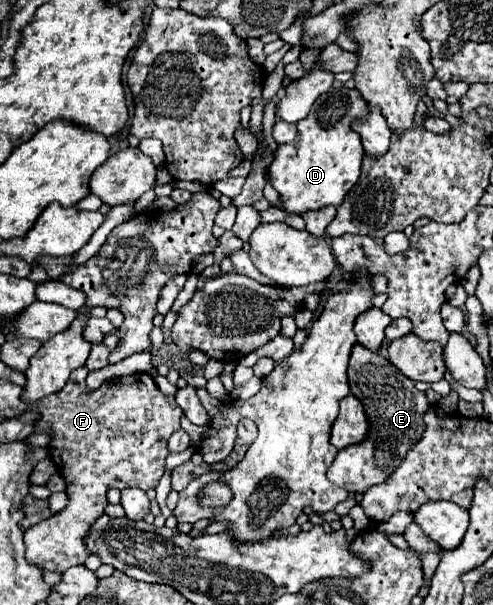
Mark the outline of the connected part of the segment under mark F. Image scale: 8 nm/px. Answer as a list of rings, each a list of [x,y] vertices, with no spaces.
[[[131,374],[107,380],[99,390],[87,392],[85,382],[69,380],[61,392],[55,392],[39,402],[35,402],[39,410],[43,410],[43,420],[35,426],[35,432],[51,430],[53,440],[49,444],[51,458],[59,468],[61,476],[67,482],[69,504],[49,520],[43,520],[25,532],[25,558],[29,564],[41,570],[65,572],[71,566],[79,566],[85,562],[87,548],[85,548],[85,534],[89,532],[89,524],[99,518],[107,506],[107,488],[127,488],[135,486],[141,490],[155,488],[159,478],[165,472],[165,458],[167,458],[167,440],[175,430],[179,430],[181,410],[175,402],[175,396],[163,396],[149,374]]]

